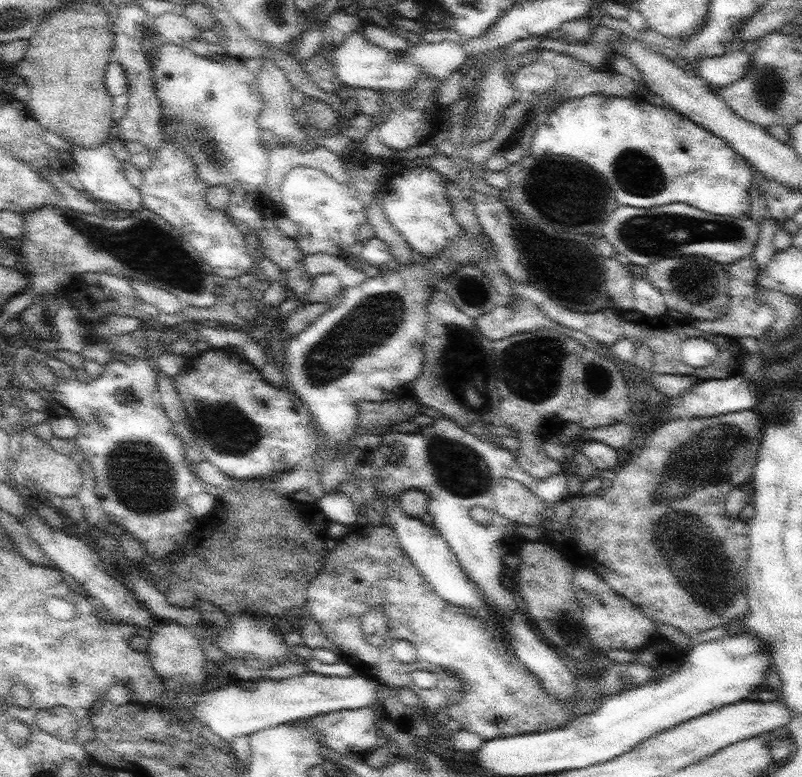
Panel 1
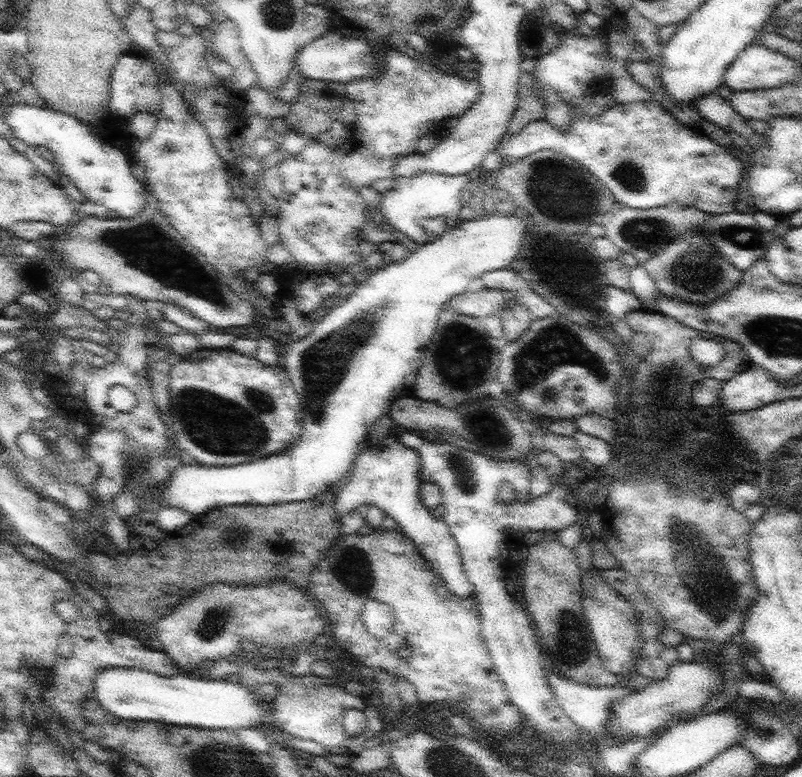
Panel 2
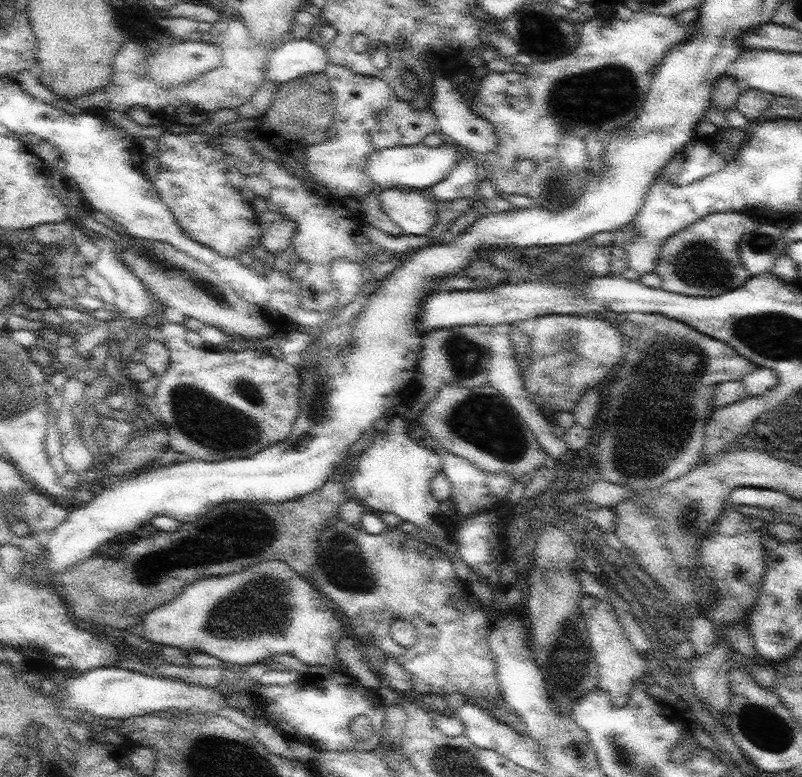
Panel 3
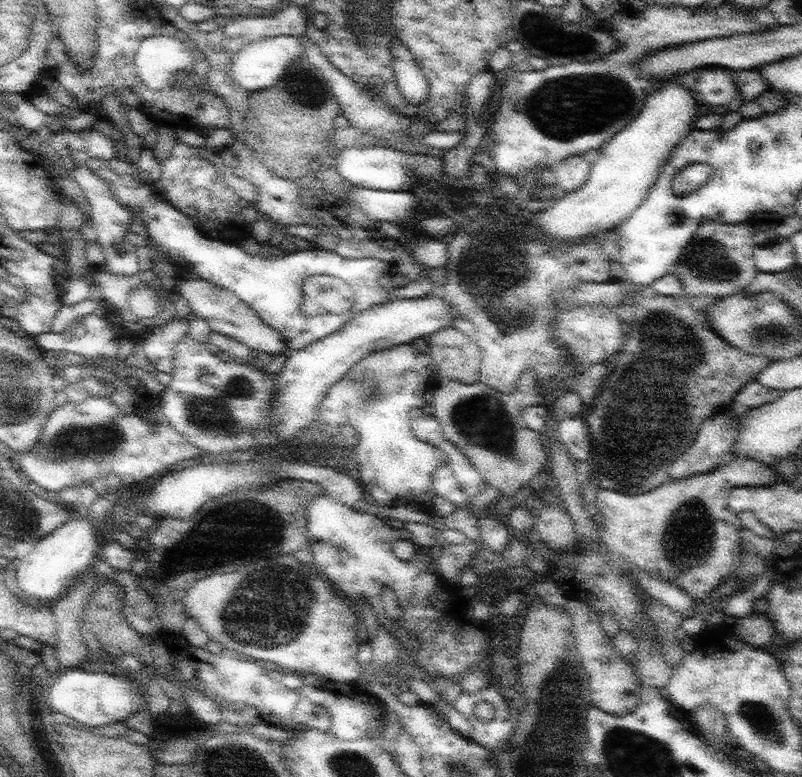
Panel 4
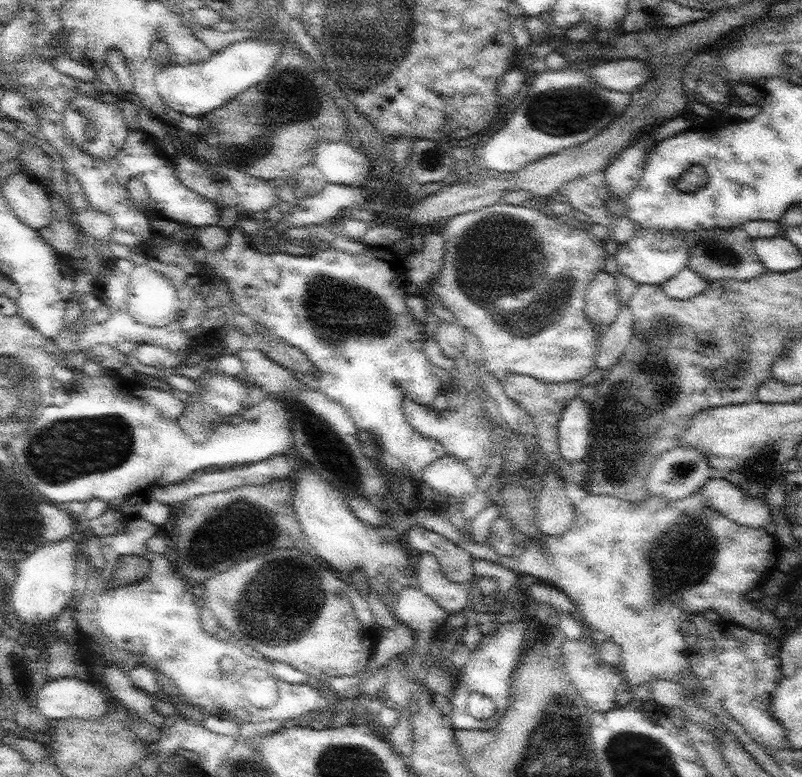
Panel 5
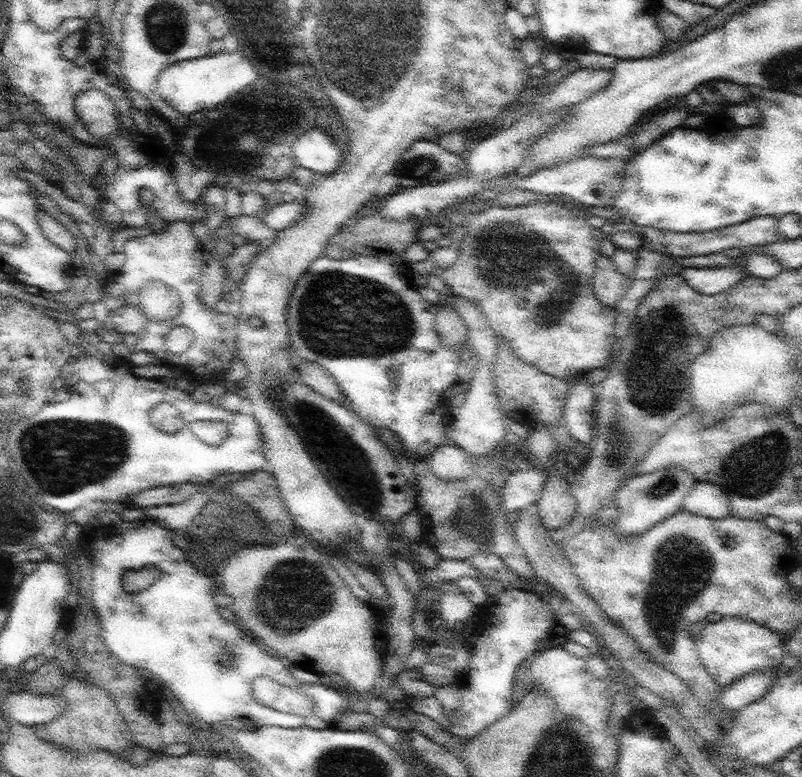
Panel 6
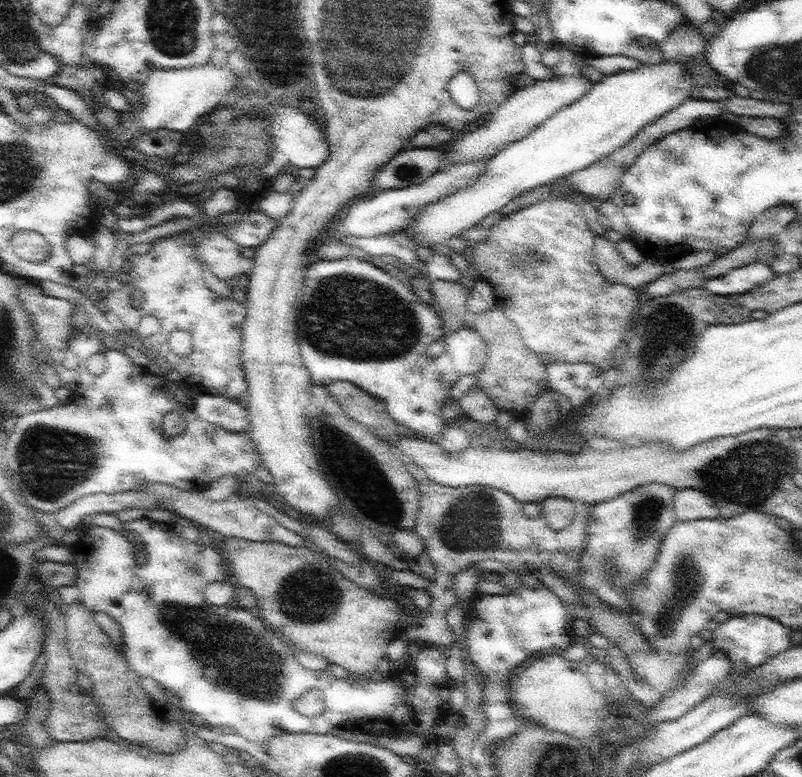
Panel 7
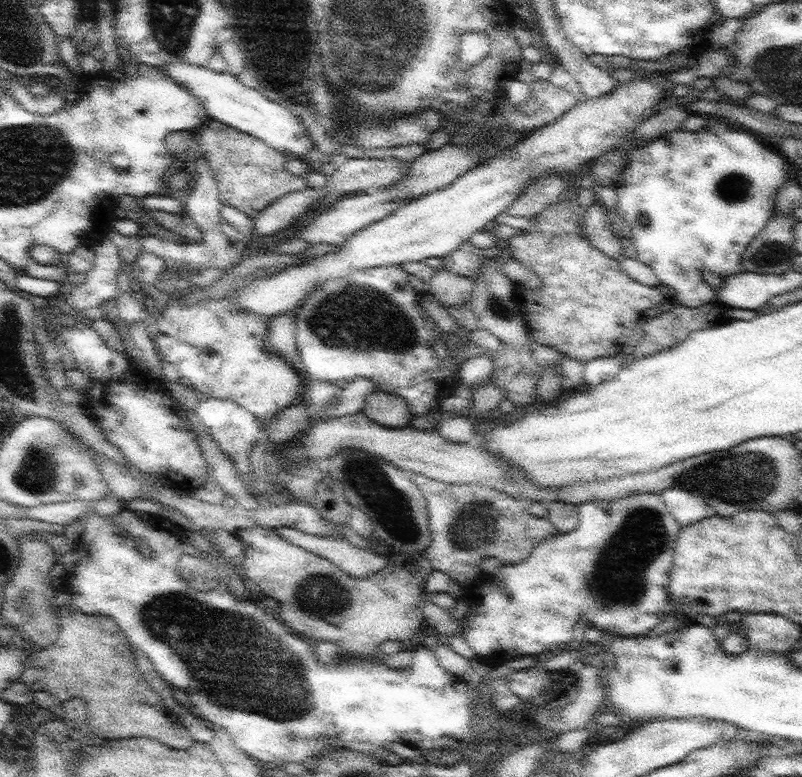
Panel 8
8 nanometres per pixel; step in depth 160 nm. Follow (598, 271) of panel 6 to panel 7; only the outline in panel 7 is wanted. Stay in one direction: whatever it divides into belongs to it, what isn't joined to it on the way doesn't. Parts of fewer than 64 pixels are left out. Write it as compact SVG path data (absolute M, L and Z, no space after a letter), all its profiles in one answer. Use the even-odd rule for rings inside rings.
M603 235L595 237L594 248L595 261L602 276L614 285L643 288L663 274L674 271L673 262L662 262L650 258L646 258L640 265L633 267L619 253L617 243L610 242Z

